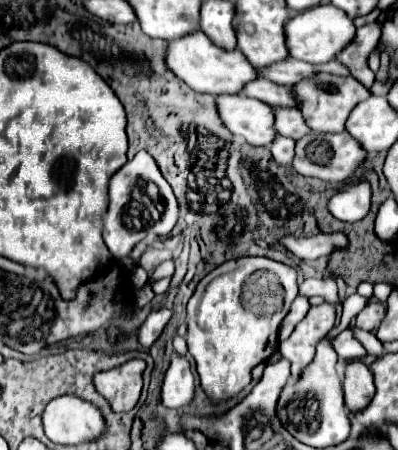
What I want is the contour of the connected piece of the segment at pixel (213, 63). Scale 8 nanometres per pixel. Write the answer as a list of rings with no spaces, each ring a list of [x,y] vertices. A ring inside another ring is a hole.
[[[196,30],[194,34],[186,34],[184,38],[170,42],[168,50],[166,50],[166,64],[192,90],[206,92],[212,96],[240,94],[246,82],[258,78],[256,70],[252,68],[252,64],[244,58],[244,54],[240,50],[228,52],[228,50],[218,48],[216,44],[210,42],[210,38],[202,30]]]

